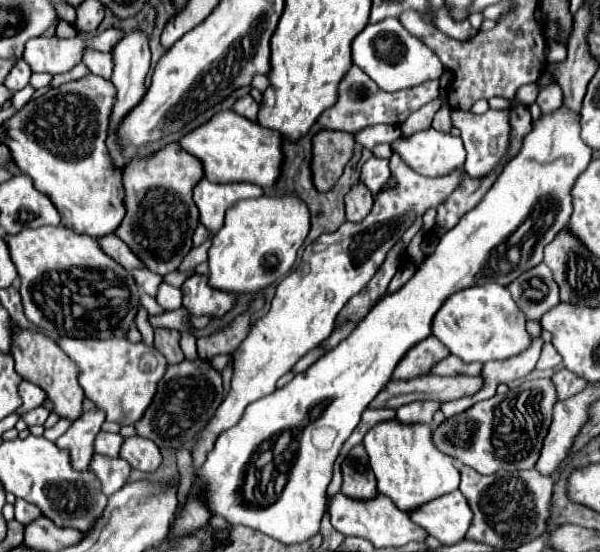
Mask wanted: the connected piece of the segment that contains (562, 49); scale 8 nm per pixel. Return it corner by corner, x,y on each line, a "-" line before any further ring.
549,42
546,48
546,58
548,62
561,62
567,57
567,47
558,42

